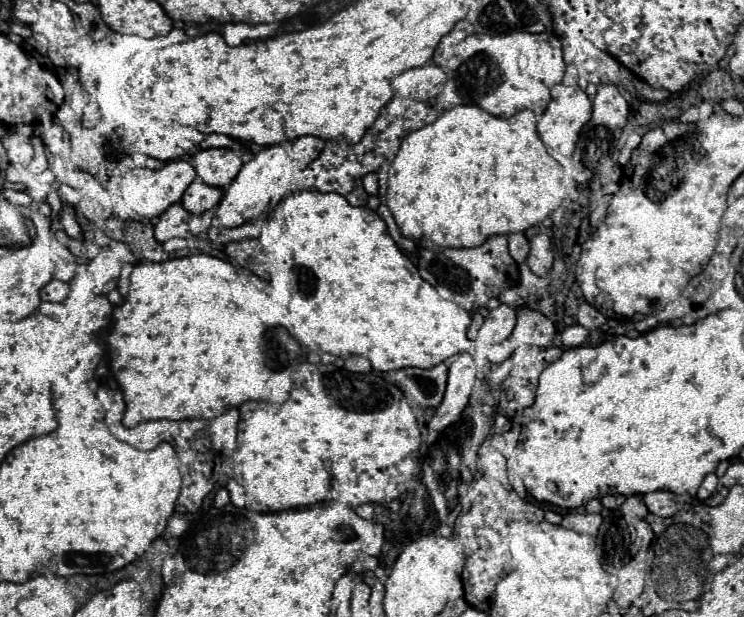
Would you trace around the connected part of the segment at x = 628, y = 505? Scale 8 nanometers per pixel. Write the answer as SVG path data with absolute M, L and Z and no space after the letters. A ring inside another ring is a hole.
M629 495L623 503L623 513L625 515L635 515L635 517L645 517L649 513L649 509L647 509L641 495Z

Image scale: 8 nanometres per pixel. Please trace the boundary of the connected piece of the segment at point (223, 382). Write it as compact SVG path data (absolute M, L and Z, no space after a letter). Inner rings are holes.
M203 253L135 264L129 297L115 309L113 329L111 335L107 335L110 369L127 395L123 423L135 427L147 419L213 419L249 399L265 399L271 403L287 401L295 387L295 381L287 381L287 373L295 373L307 359L309 347L283 325L283 315L271 301L267 289L269 283L245 267Z

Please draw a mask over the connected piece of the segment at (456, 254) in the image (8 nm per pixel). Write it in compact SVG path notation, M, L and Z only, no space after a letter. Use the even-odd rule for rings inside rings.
M491 235L483 245L477 247L441 247L431 239L417 239L417 269L419 275L431 283L437 293L449 301L455 301L467 311L483 307L489 297L499 295L507 287L519 283L519 271L507 251L507 235Z

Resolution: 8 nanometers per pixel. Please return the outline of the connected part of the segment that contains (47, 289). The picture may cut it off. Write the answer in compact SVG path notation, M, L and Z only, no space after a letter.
M53 279L43 287L43 293L47 295L49 301L63 301L69 295L69 283L63 283L59 279Z

